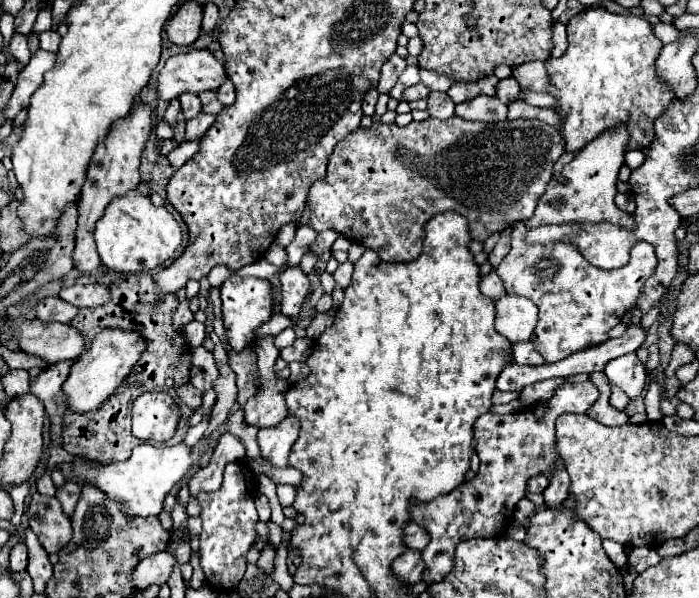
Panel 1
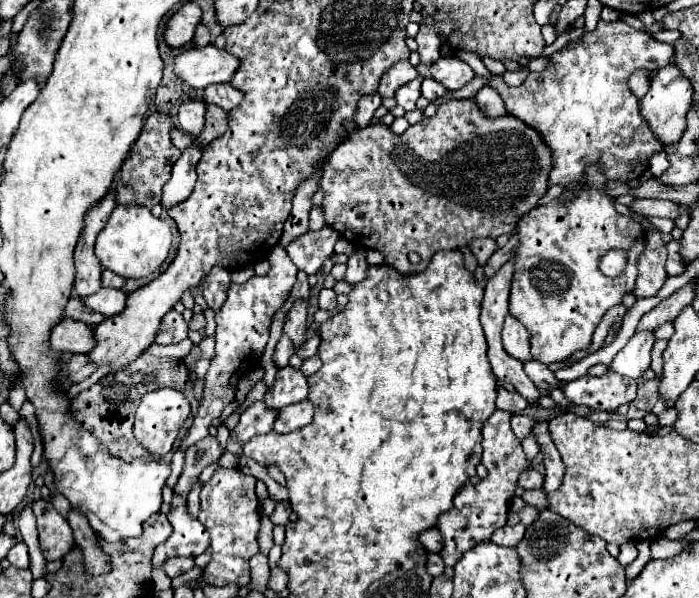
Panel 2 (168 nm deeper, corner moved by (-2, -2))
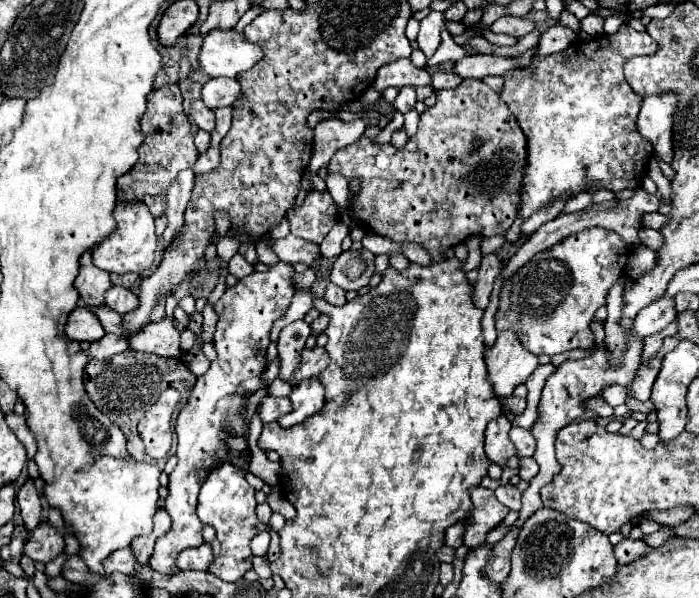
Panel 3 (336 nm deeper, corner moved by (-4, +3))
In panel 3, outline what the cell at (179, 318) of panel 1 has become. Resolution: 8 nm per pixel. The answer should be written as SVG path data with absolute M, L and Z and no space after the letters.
M169 318L157 324L147 324L137 336L129 338L129 344L137 352L153 352L163 358L181 358L179 332Z

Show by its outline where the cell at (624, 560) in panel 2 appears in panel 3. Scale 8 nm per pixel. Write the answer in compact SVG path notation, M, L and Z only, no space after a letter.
M631 538L619 542L619 544L613 548L615 558L617 558L619 564L629 564L629 562L637 560L639 556L643 556L647 550L649 550L649 546L647 546L645 542L641 542L641 540L631 540Z

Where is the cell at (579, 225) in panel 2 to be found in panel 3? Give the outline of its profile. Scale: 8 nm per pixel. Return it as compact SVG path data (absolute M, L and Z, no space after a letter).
M589 228L585 232L577 232L575 236L561 240L561 244L555 244L551 250L539 252L537 256L533 256L533 260L529 260L529 264L525 264L513 276L509 276L509 280L505 280L505 288L501 290L499 298L499 310L495 314L497 330L517 332L521 344L535 356L553 356L577 348L593 348L595 336L589 330L589 322L597 308L605 306L605 296L609 288L623 276L625 262L629 256L627 252L629 248L623 244L621 236L605 228Z

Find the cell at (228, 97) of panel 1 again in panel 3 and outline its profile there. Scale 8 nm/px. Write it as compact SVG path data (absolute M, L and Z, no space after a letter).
M211 78L201 90L201 100L209 110L215 110L221 106L231 106L239 94L241 86L235 78Z

